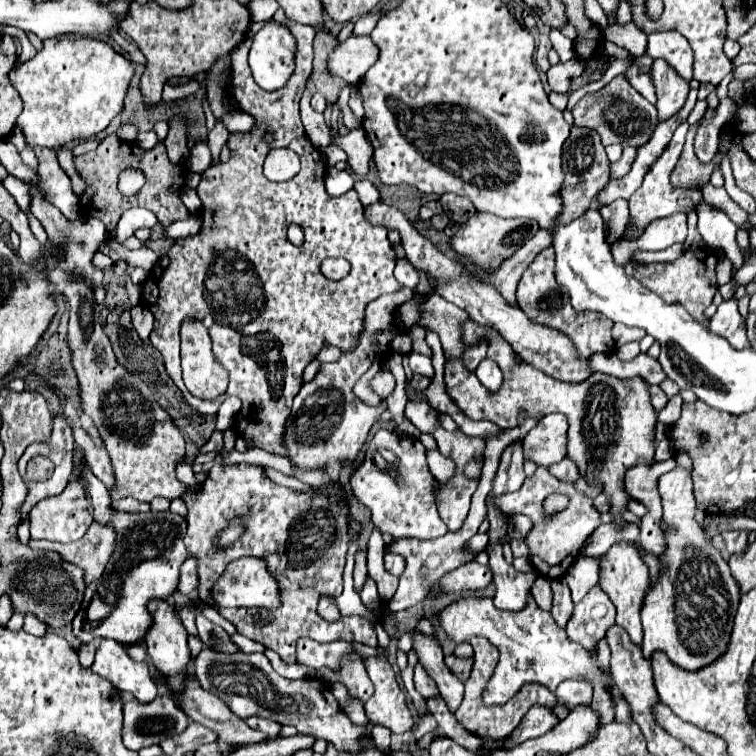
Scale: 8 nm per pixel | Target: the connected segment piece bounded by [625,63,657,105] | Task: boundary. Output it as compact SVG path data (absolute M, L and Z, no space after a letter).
M633 63L629 69L627 69L627 73L625 73L627 77L631 77L629 81L631 81L631 85L645 97L645 99L649 99L653 105L657 103L655 99L657 99L657 95L655 95L655 89L653 89L653 83L651 83L651 77L649 75L639 75L637 73L637 65Z

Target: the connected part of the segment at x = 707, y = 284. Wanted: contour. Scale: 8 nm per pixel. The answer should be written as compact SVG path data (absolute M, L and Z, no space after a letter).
M705 247L705 255L703 255L703 249L697 249L697 251L685 251L681 257L677 257L675 261L669 261L669 263L647 263L647 265L643 263L643 265L637 265L633 275L649 291L657 293L667 303L683 305L701 325L707 325L709 321L703 321L703 311L711 305L711 301L717 293L715 265L717 265L717 255L711 249Z

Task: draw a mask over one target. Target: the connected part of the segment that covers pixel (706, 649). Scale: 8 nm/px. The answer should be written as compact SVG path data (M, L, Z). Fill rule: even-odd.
M675 467L673 471L665 473L659 479L659 493L663 499L663 519L667 525L671 525L669 531L665 531L667 537L667 551L661 555L661 561L669 567L657 579L657 585L651 587L645 595L645 603L641 609L641 621L643 621L643 653L645 659L651 659L653 651L663 651L677 667L685 671L697 671L705 665L711 665L725 653L729 647L729 635L733 631L733 613L737 613L739 605L739 585L731 575L729 565L723 561L721 553L705 541L705 531L695 519L695 497L693 497L693 479L691 479L691 467Z

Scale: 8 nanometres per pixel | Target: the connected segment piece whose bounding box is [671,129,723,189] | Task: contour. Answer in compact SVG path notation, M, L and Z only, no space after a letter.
M691 129L689 135L687 135L687 141L685 141L683 155L681 155L677 167L675 167L673 175L671 175L671 181L673 181L673 185L677 185L677 187L693 185L693 187L699 187L699 189L701 189L701 185L709 181L713 169L721 163L721 157L723 157L723 155L721 155L721 151L719 151L711 163L707 163L707 165L697 163L697 157L695 157L695 153L693 153L693 135L695 135L695 133L693 133L693 129Z

